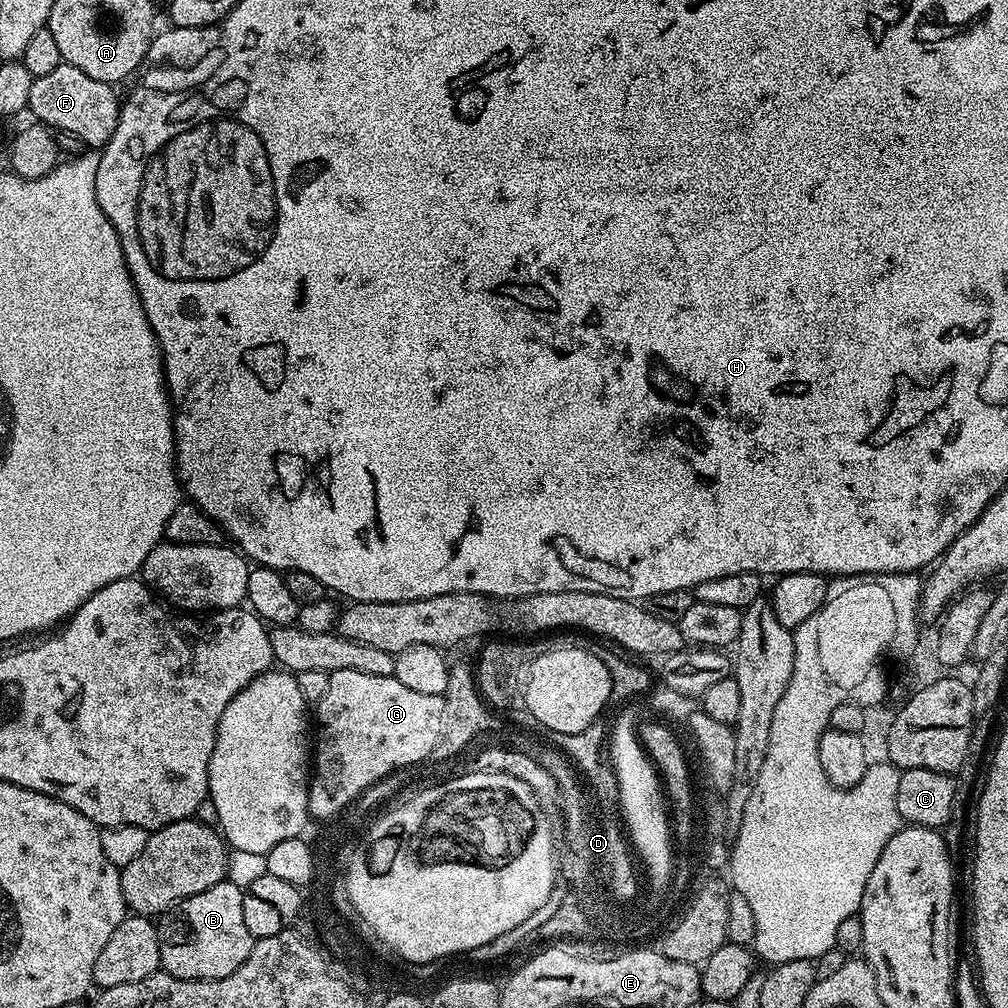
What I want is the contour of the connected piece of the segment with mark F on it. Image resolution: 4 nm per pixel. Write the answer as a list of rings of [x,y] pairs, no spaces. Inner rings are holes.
[[[62,62],[58,70],[50,70],[50,74],[33,79],[27,111],[33,112],[39,123],[57,133],[69,132],[82,143],[100,150],[114,134],[114,126],[118,126],[121,101],[116,100],[116,91],[113,85],[98,82],[90,78],[90,74],[82,74],[82,70]]]

